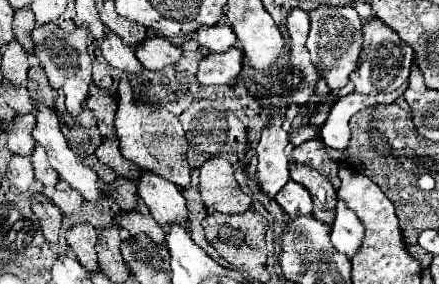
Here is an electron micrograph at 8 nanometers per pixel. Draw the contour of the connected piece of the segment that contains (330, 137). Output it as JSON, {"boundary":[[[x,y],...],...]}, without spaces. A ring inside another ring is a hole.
{"boundary":[[[349,81],[338,91],[337,95],[343,98],[331,108],[331,112],[329,112],[329,116],[327,116],[325,124],[323,124],[323,130],[321,130],[323,142],[327,146],[331,146],[331,148],[337,148],[337,150],[345,150],[345,146],[347,146],[349,138],[351,138],[349,118],[355,112],[359,112],[361,108],[367,106],[391,103],[391,100],[395,100],[397,96],[404,93],[405,86],[401,86],[401,88],[397,88],[397,90],[389,94],[378,92],[374,95],[362,95],[353,91],[354,84],[352,81]]]}

